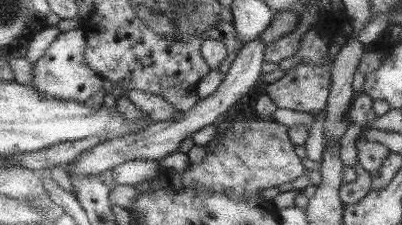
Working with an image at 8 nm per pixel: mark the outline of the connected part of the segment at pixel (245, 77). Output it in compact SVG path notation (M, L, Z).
M262 38L249 41L240 52L239 58L227 74L226 82L210 97L200 99L198 103L186 113L178 114L174 119L152 123L140 133L108 139L98 147L83 153L76 161L67 165L72 177L76 174L102 174L114 169L130 160L162 160L171 154L180 151L182 143L198 133L200 129L217 123L218 117L228 113L230 109L240 109L240 106L252 97L252 89L258 85L258 81L265 75L264 63L266 63L266 46Z

